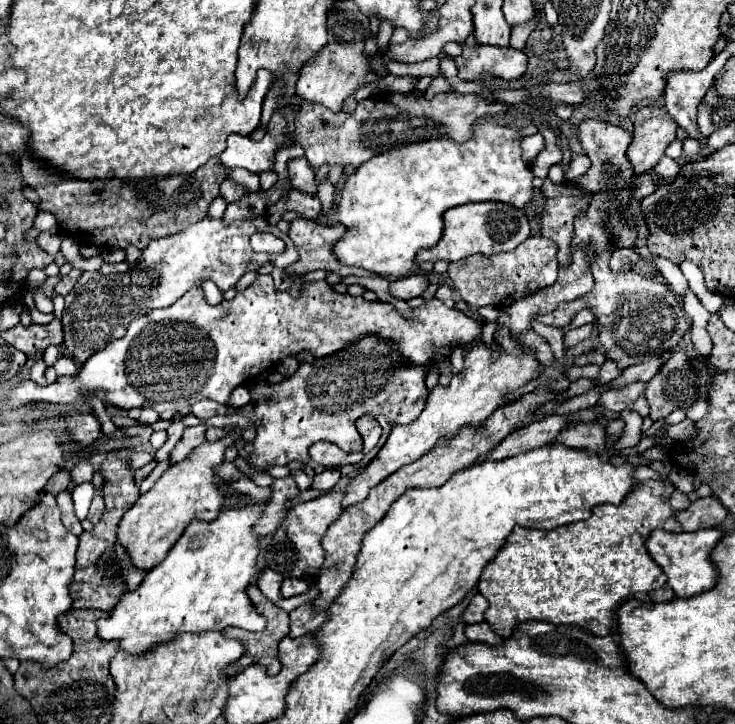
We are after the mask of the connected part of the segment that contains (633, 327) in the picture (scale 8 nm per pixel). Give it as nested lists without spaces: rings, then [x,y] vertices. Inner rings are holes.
[[[608,247],[600,255],[590,255],[590,273],[594,275],[594,289],[576,301],[556,307],[552,313],[537,315],[535,319],[546,325],[561,328],[569,325],[580,309],[592,309],[596,315],[596,329],[600,343],[606,349],[608,359],[616,361],[620,367],[630,367],[654,357],[666,355],[678,345],[686,331],[690,331],[690,321],[684,313],[682,299],[668,291],[666,283],[638,275],[636,271],[616,273],[608,267],[612,251]],[[628,281],[636,281],[628,287]],[[648,333],[648,335],[646,335]]]

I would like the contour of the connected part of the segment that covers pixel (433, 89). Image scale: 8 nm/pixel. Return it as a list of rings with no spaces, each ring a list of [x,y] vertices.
[[[438,77],[438,79],[434,79],[434,81],[430,83],[430,87],[428,87],[428,91],[426,91],[426,97],[430,99],[430,97],[434,97],[434,95],[438,95],[438,93],[448,93],[448,91],[452,91],[452,89],[448,87],[446,79]]]

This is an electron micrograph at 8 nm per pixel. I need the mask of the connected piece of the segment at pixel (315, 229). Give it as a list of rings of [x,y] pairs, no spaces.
[[[294,219],[290,221],[290,231],[288,231],[290,239],[294,241],[294,247],[300,255],[300,259],[296,263],[292,263],[290,267],[284,269],[284,277],[302,277],[310,271],[326,271],[326,273],[338,273],[340,277],[346,277],[346,275],[358,275],[358,277],[368,277],[372,273],[366,273],[366,271],[360,271],[356,267],[346,267],[342,265],[334,255],[332,255],[332,245],[340,239],[340,235],[344,235],[344,225],[342,223],[332,223],[332,225],[322,225],[318,221],[308,221],[308,219]]]

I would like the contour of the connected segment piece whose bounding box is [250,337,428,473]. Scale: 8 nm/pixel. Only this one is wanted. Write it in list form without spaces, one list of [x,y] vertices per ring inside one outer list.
[[[364,337],[360,343],[336,355],[300,363],[292,377],[270,387],[270,401],[260,401],[254,409],[256,439],[250,465],[258,473],[264,473],[274,465],[304,461],[318,473],[320,467],[308,455],[310,445],[316,441],[332,441],[348,451],[354,443],[354,421],[364,413],[372,413],[384,429],[380,439],[382,447],[394,425],[412,423],[422,413],[428,397],[424,377],[424,367],[406,367],[400,355],[392,351],[392,345],[376,337]]]

